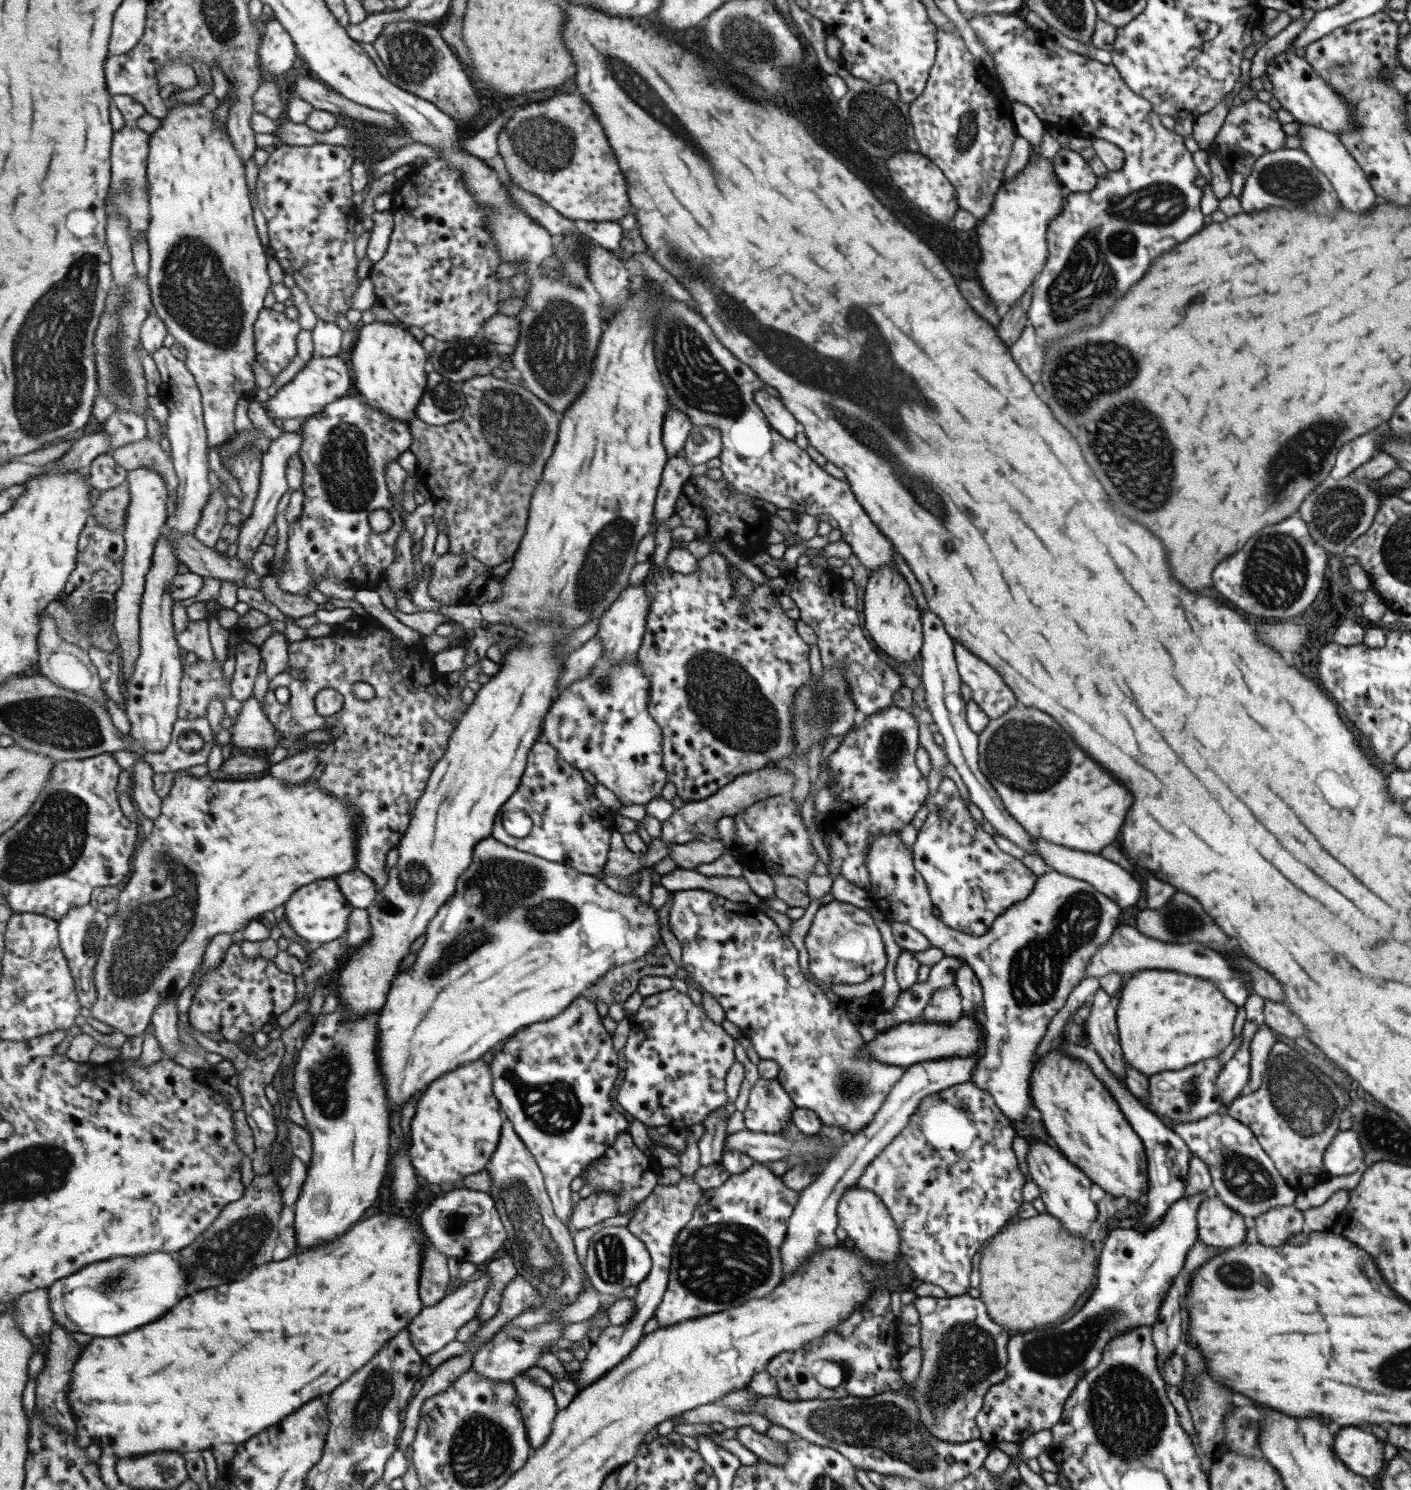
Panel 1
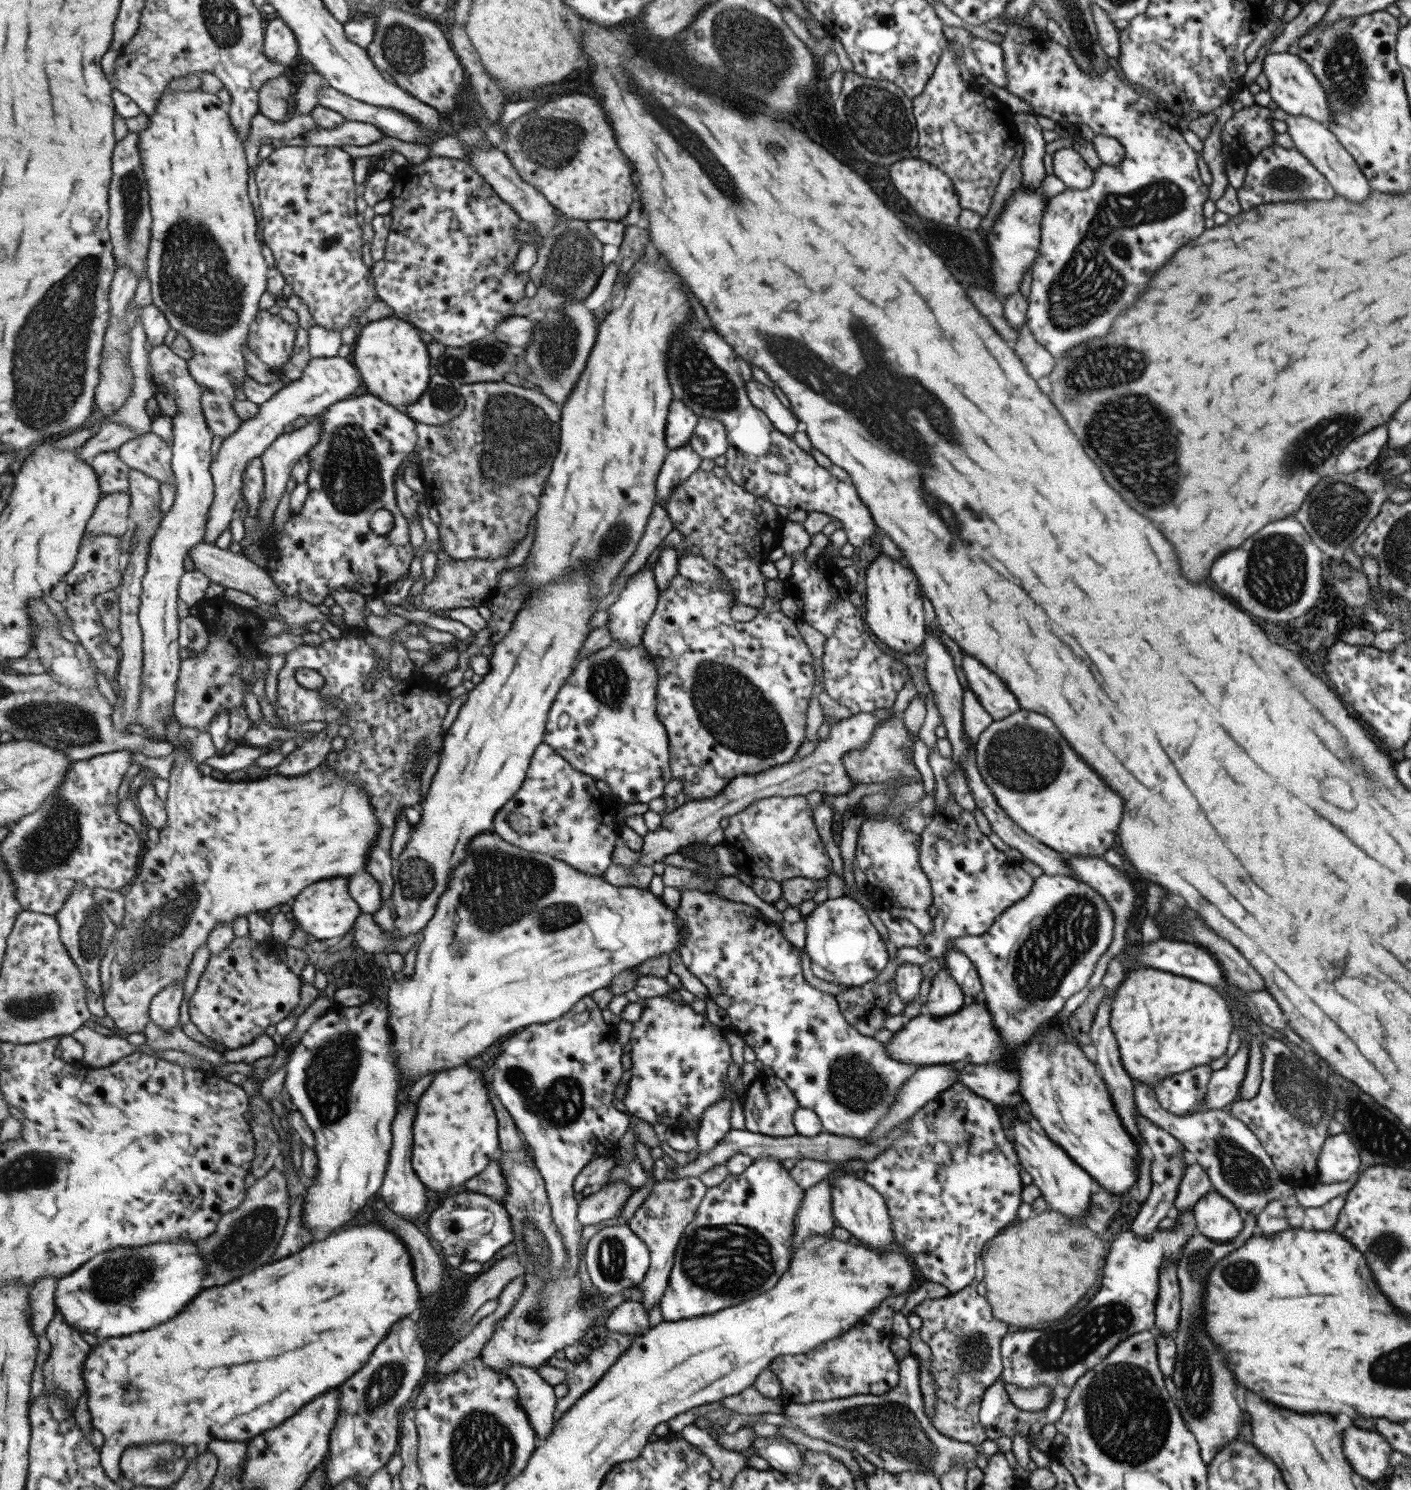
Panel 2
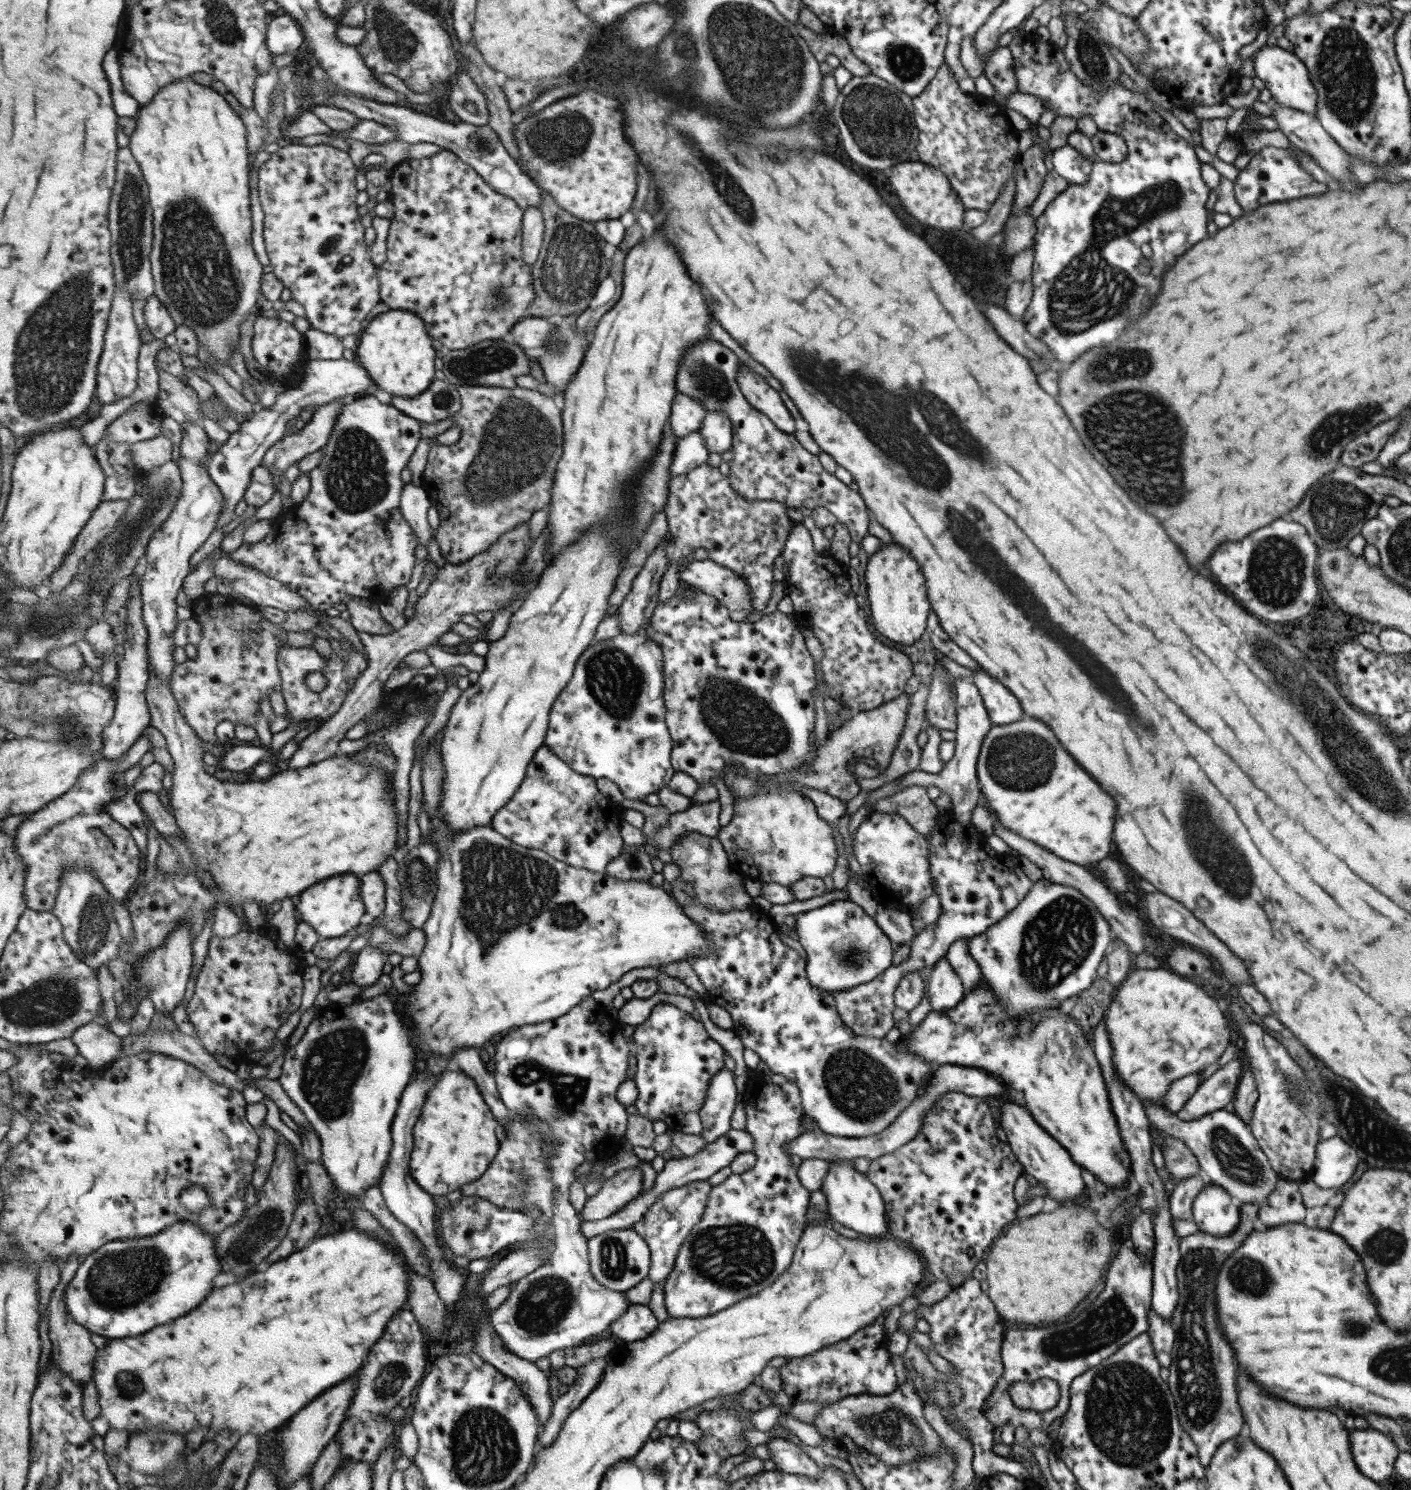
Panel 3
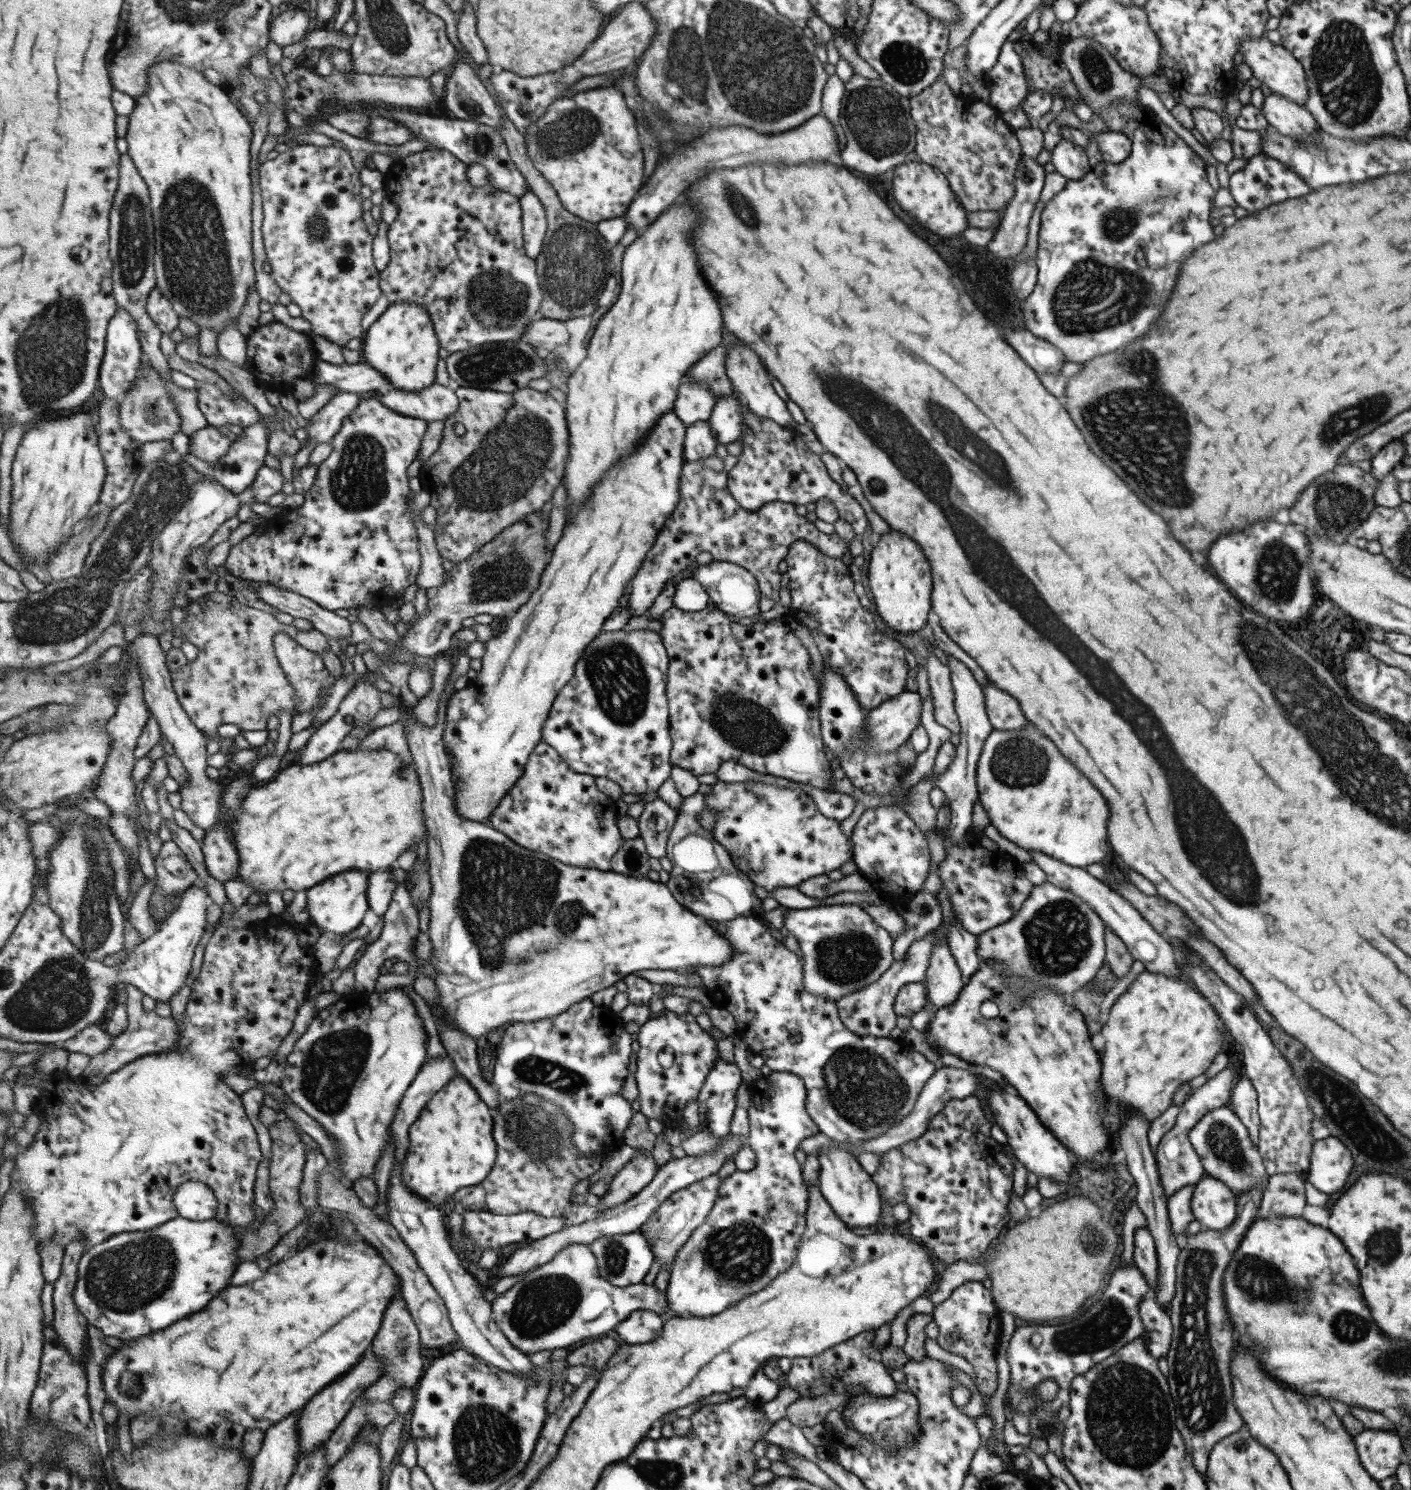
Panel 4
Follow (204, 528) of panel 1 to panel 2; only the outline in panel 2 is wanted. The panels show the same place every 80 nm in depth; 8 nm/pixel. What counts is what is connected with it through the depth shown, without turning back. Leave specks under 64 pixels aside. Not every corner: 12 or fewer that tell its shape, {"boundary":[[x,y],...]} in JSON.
{"boundary":[[311,358],[212,462],[204,541],[229,529],[244,472],[299,416],[365,388],[353,360]]}

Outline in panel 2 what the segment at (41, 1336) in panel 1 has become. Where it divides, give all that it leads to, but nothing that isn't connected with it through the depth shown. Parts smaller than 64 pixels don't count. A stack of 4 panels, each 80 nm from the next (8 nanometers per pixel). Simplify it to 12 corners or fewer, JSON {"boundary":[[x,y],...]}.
{"boundary":[[46,1276],[30,1292],[32,1329],[46,1336],[58,1310],[59,1278]]}

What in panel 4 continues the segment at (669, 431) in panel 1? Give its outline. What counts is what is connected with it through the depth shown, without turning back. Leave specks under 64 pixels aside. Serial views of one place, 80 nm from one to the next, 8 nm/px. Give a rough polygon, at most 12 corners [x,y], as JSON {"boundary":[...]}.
{"boundary":[[683,381],[672,411],[683,426],[707,420],[715,395],[704,382]]}

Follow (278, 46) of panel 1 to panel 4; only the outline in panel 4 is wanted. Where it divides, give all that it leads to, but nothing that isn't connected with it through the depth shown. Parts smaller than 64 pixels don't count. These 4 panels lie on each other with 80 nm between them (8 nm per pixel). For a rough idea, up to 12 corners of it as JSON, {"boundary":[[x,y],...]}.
{"boundary":[[290,7],[271,24],[270,40],[282,48],[309,34],[307,7]]}

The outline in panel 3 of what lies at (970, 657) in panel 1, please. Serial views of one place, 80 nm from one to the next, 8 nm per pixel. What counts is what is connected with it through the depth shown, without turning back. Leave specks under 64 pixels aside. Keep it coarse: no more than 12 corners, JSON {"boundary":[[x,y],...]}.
{"boundary":[[979,669],[972,680],[993,725],[1023,716],[1017,698]]}

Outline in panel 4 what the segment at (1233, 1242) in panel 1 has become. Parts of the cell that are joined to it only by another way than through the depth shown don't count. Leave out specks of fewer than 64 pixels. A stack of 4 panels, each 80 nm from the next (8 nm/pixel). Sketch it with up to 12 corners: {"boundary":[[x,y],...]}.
{"boundary":[[1203,1175],[1190,1211],[1202,1229],[1235,1221],[1236,1196]]}

